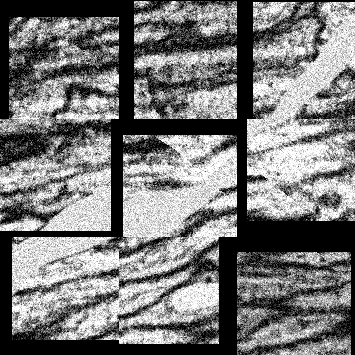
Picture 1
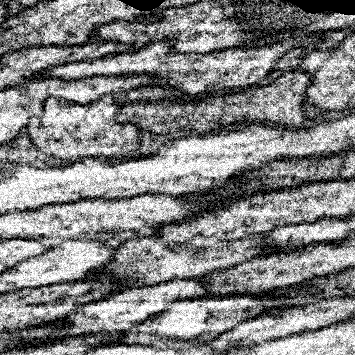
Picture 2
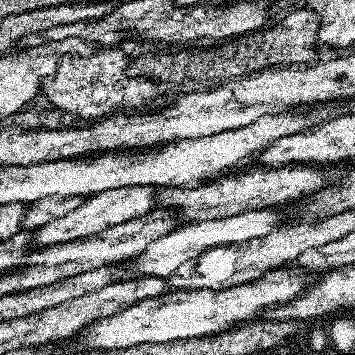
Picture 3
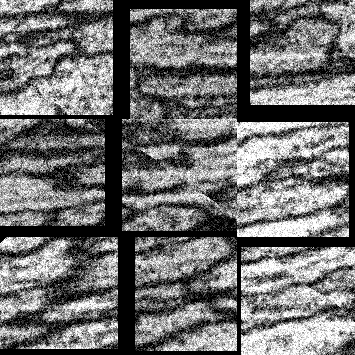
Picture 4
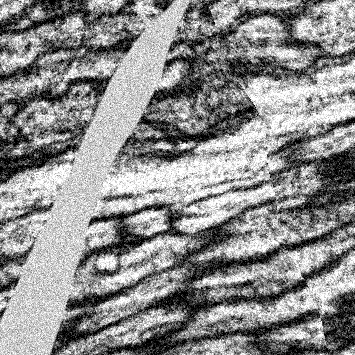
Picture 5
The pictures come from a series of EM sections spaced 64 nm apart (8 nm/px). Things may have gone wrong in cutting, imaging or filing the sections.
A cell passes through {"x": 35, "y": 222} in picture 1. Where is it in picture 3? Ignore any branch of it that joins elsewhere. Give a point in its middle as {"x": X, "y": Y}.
{"x": 52, "y": 208}

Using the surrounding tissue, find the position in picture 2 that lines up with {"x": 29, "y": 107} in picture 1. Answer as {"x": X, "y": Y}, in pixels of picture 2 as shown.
{"x": 7, "y": 113}

